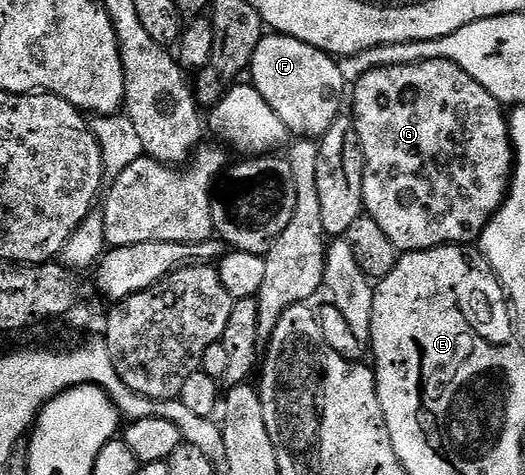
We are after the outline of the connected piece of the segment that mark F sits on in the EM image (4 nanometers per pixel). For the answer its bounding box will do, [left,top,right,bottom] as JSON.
[251,34,347,138]

